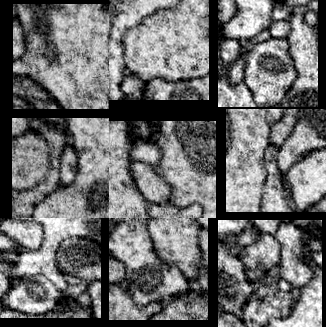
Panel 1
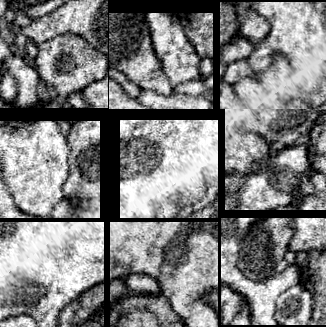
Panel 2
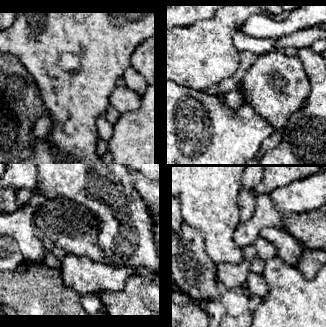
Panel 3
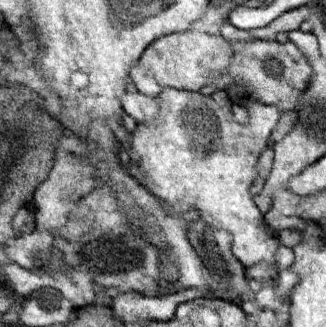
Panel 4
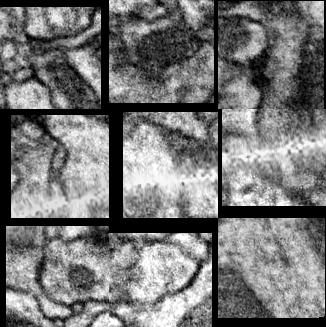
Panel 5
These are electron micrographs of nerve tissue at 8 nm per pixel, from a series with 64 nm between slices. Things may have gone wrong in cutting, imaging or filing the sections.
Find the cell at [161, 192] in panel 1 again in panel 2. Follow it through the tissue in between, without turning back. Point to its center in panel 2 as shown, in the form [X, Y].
[166, 210]

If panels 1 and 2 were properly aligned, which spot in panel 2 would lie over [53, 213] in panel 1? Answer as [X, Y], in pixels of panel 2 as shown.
[193, 307]

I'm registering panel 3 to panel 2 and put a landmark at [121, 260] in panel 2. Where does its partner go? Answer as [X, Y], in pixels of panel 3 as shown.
[61, 111]

